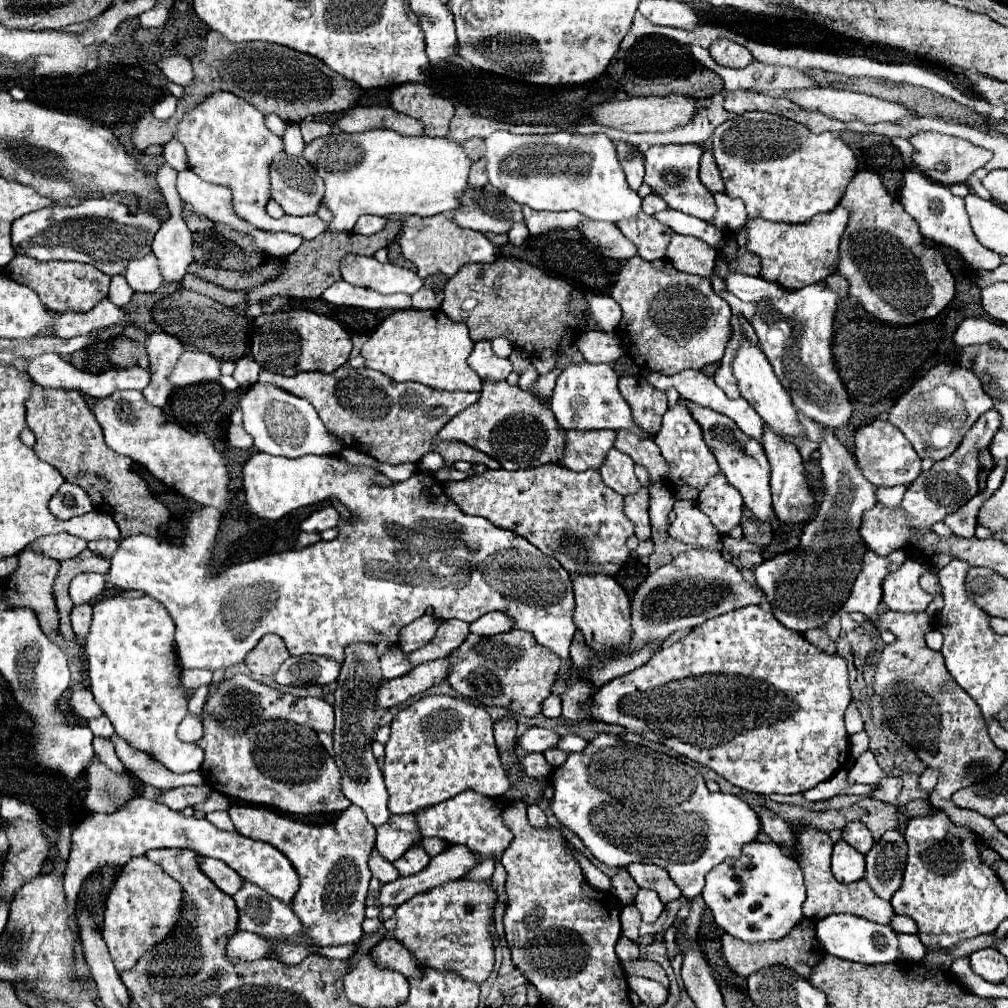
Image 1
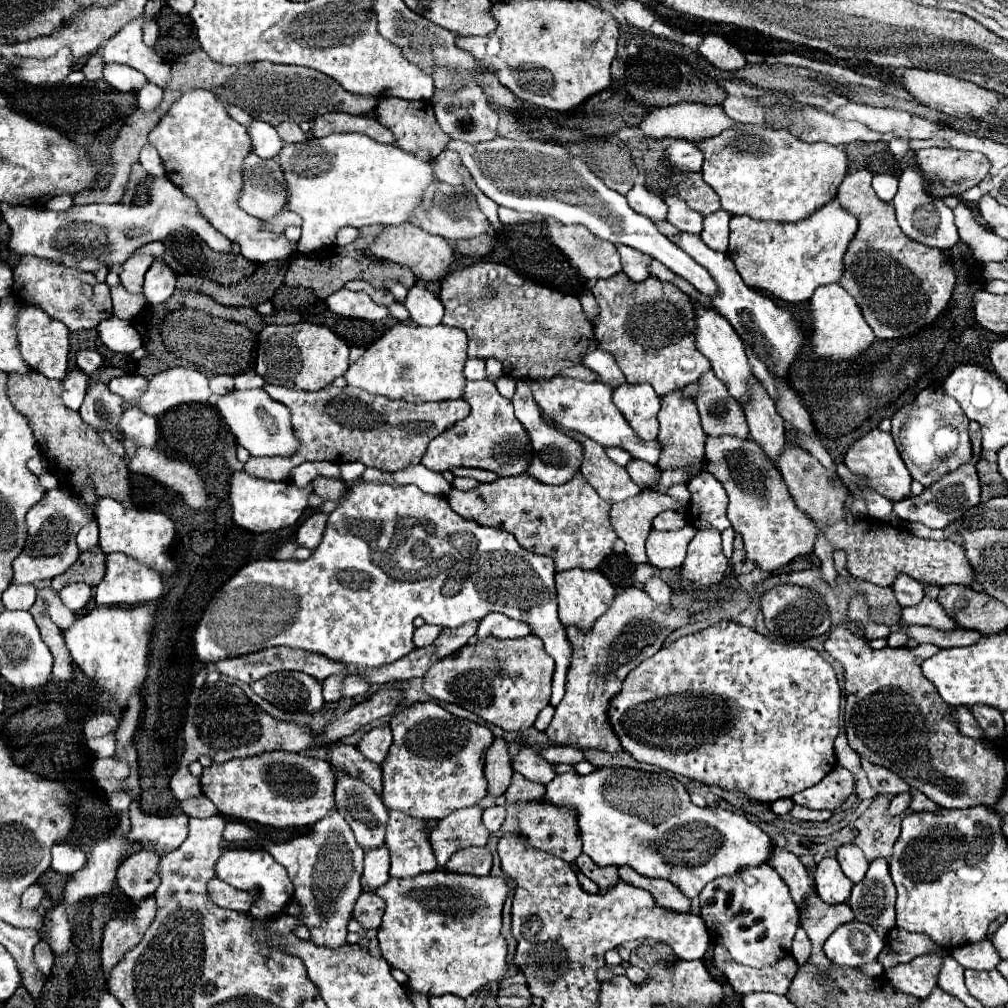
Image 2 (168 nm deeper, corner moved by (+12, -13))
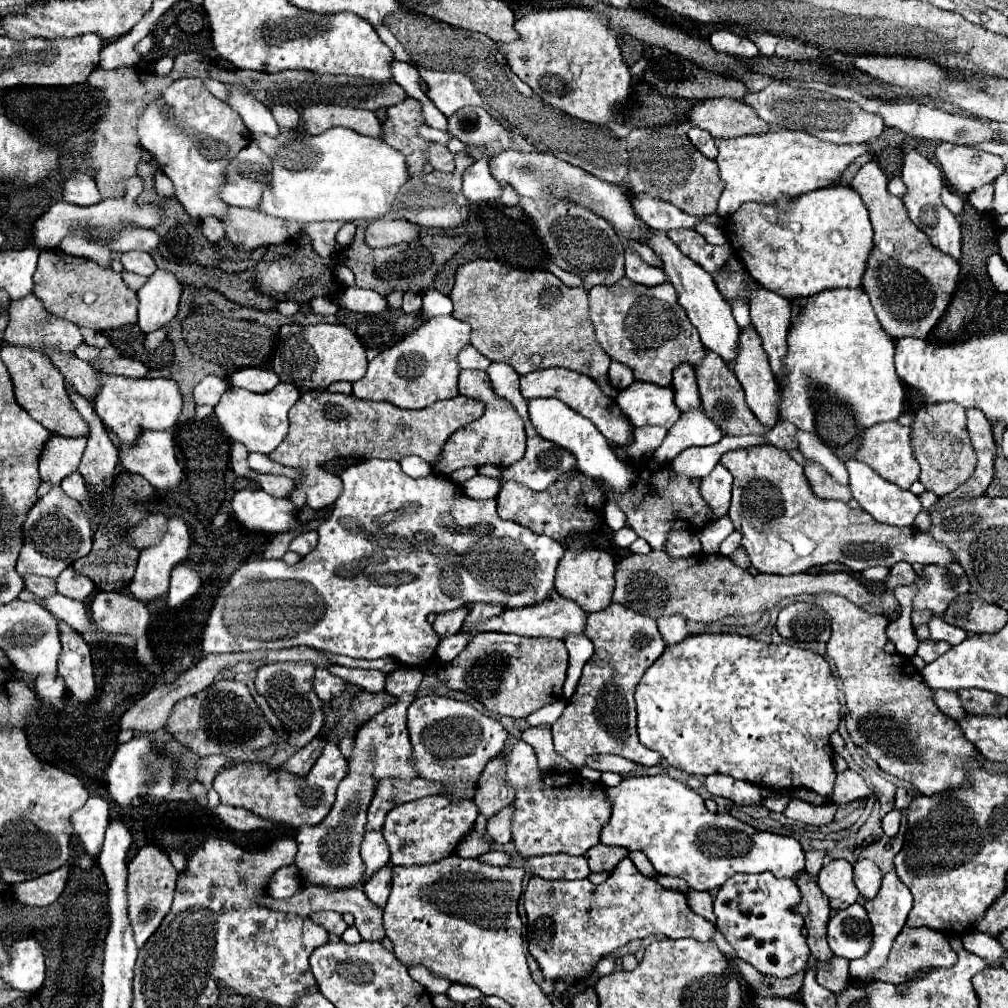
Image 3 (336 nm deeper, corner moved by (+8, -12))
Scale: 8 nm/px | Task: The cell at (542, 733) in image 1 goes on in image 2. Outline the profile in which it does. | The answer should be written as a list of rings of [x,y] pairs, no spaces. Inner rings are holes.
[[[542,747],[540,753],[550,761],[550,763],[570,763],[576,765],[580,761],[586,761],[582,749],[576,747]]]

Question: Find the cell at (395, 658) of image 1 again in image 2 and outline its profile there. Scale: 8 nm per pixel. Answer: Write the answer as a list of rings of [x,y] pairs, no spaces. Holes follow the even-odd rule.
[[[344,677],[342,681],[342,697],[356,697],[368,693],[372,687],[362,677]]]

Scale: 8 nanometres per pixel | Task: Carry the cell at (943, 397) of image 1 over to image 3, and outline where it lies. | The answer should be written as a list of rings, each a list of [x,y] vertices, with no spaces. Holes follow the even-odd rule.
[[[938,402],[920,408],[910,424],[910,442],[922,468],[920,482],[936,496],[950,494],[958,484],[966,482],[976,468],[976,454],[966,430],[966,408],[956,402]]]

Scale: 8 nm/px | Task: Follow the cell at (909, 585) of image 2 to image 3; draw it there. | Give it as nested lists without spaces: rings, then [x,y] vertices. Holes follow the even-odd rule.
[[[898,562],[898,564],[894,564],[894,566],[890,568],[890,574],[888,574],[888,578],[884,580],[884,584],[886,584],[886,588],[894,590],[894,588],[898,588],[898,586],[914,584],[914,580],[916,580],[916,572],[912,570],[912,566],[910,566],[908,562]]]

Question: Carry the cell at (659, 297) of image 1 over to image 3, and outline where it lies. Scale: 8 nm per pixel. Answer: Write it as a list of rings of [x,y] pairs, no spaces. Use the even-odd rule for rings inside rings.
[[[624,276],[612,286],[594,286],[588,296],[596,340],[610,358],[626,364],[636,380],[670,386],[674,368],[680,364],[696,368],[704,360],[706,348],[702,348],[698,330],[690,324],[686,310],[678,304],[676,290],[670,282],[650,288]]]

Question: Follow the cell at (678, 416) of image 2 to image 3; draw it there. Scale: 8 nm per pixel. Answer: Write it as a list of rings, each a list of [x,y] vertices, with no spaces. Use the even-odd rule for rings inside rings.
[[[678,366],[674,370],[674,404],[680,412],[690,412],[700,408],[700,396],[698,396],[698,386],[694,378],[694,370],[690,366]]]

